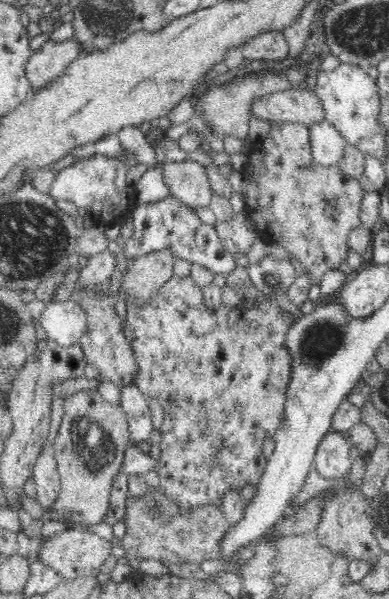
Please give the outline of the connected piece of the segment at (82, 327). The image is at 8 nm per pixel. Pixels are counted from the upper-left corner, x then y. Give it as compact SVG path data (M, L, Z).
M74 298L47 301L39 319L47 336L59 346L77 344L87 329L86 311Z

